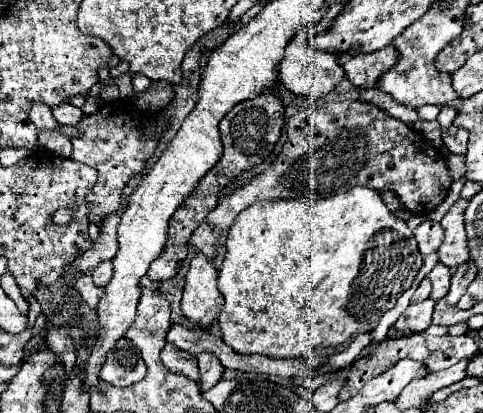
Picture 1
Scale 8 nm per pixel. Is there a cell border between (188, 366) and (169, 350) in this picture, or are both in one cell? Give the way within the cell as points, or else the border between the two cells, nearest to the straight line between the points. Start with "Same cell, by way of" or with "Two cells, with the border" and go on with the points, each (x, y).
Same cell, by way of (175, 363)

